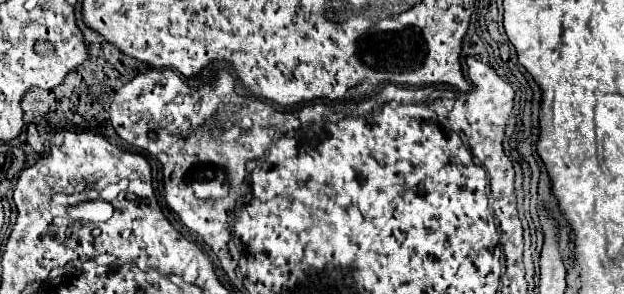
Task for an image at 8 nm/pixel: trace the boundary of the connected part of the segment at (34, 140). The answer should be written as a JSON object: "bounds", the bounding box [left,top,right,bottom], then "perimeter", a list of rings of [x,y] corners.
{"bounds":[27,123,43,153],"perimeter":[[[33,123],[27,127],[27,143],[29,143],[37,153],[41,153],[41,151],[43,151],[43,143],[41,143],[39,133],[37,133],[37,127],[35,127]]]}

